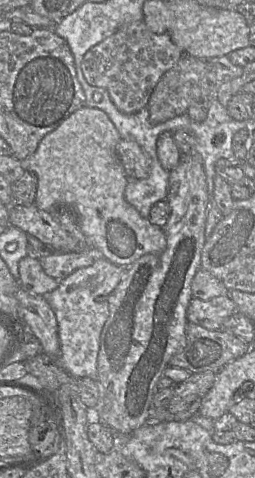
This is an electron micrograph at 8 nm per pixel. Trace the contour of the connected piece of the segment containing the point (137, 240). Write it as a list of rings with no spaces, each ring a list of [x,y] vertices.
[[[83,107],[70,114],[41,140],[37,150],[25,162],[25,168],[34,173],[38,179],[34,204],[39,209],[45,211],[54,211],[58,207],[72,209],[88,246],[96,248],[110,262],[126,268],[145,254],[163,252],[167,241],[162,228],[143,218],[125,199],[127,176],[116,150],[120,139],[114,124],[103,111]]]

